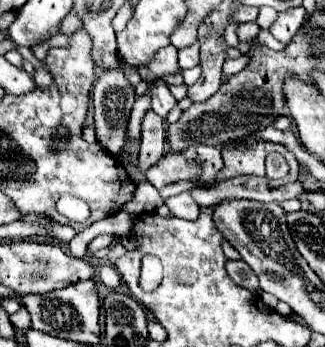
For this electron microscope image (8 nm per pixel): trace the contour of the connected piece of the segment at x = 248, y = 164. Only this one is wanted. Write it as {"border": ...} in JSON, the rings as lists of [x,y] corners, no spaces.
{"border":[[[248,137],[244,147],[234,147],[234,145],[224,145],[222,147],[222,159],[224,159],[224,169],[218,173],[218,179],[230,179],[230,177],[238,177],[238,175],[260,175],[266,177],[266,169],[264,169],[264,159],[268,153],[278,151],[286,157],[288,165],[290,165],[290,173],[282,179],[274,181],[274,187],[292,183],[298,179],[300,173],[300,165],[294,159],[294,155],[278,143],[270,143],[270,141],[262,141],[256,137]]]}

